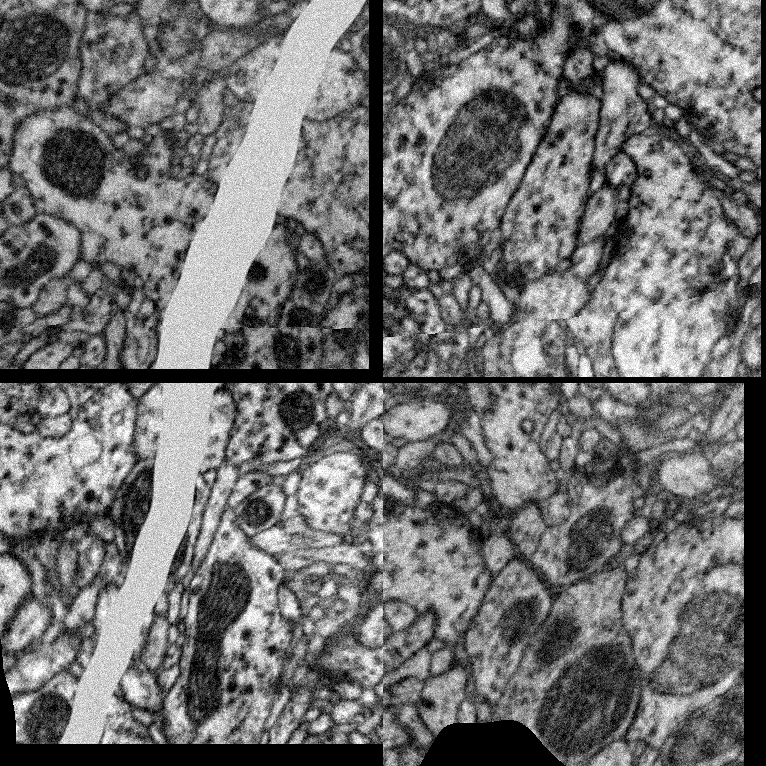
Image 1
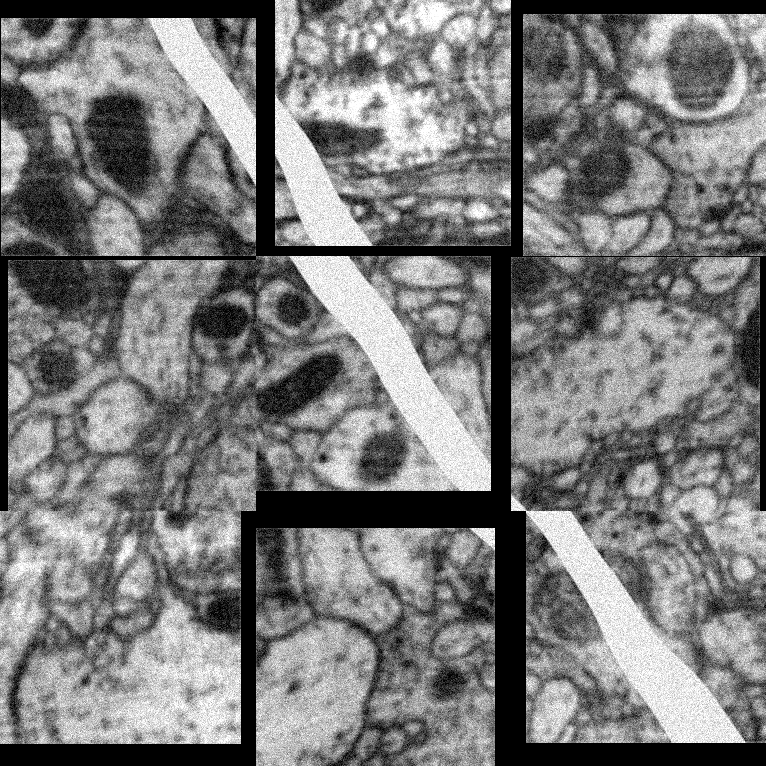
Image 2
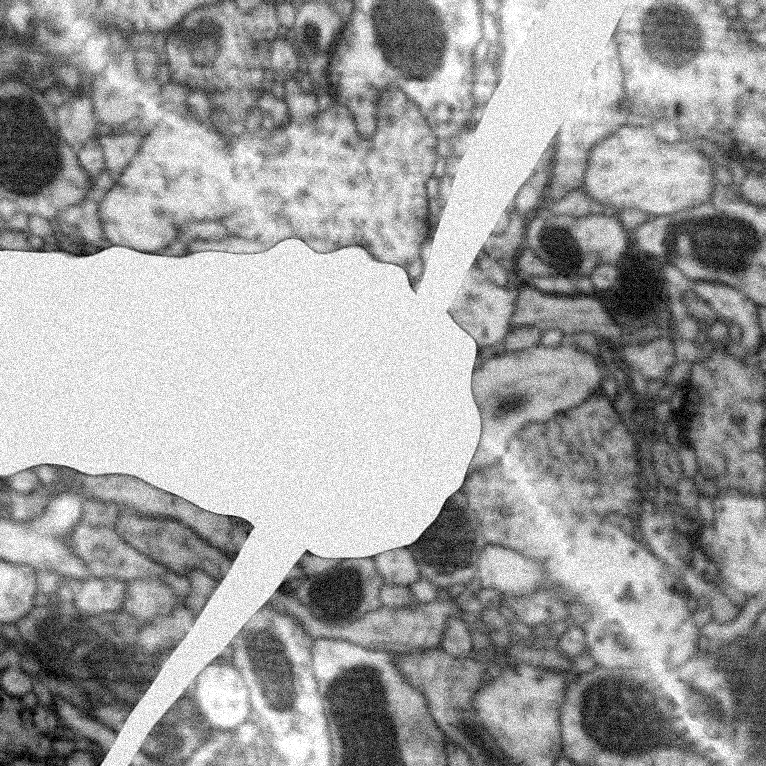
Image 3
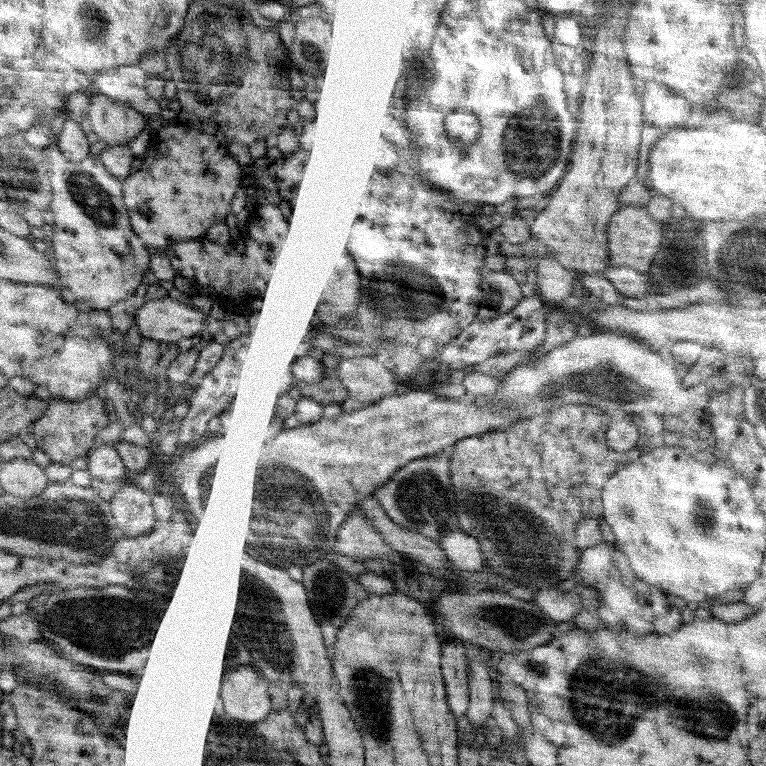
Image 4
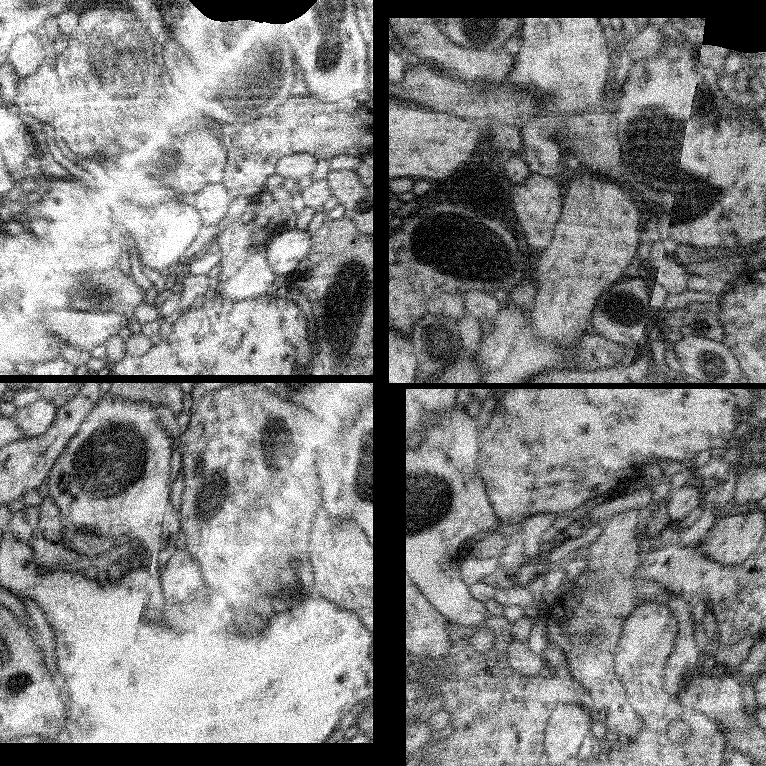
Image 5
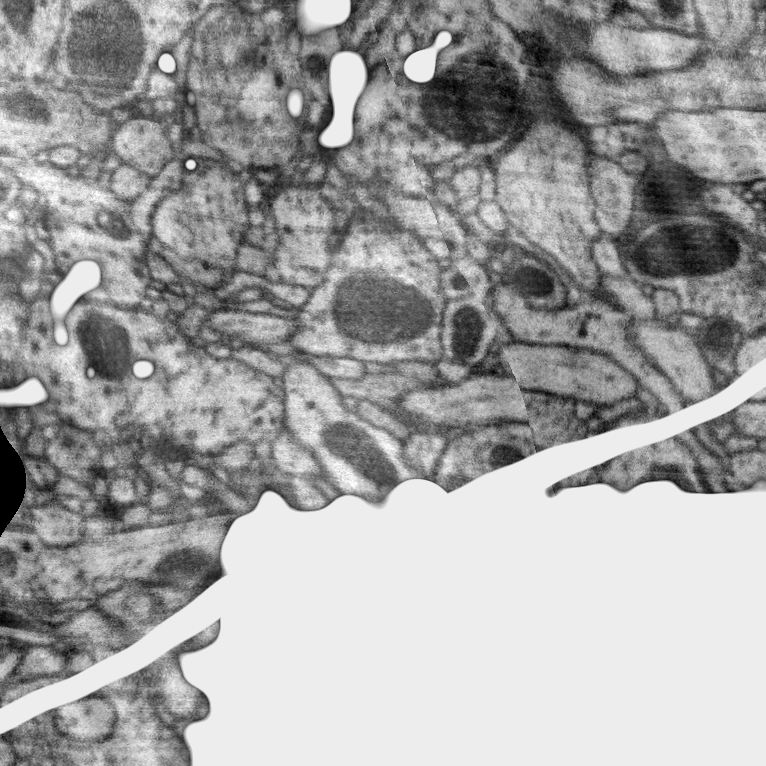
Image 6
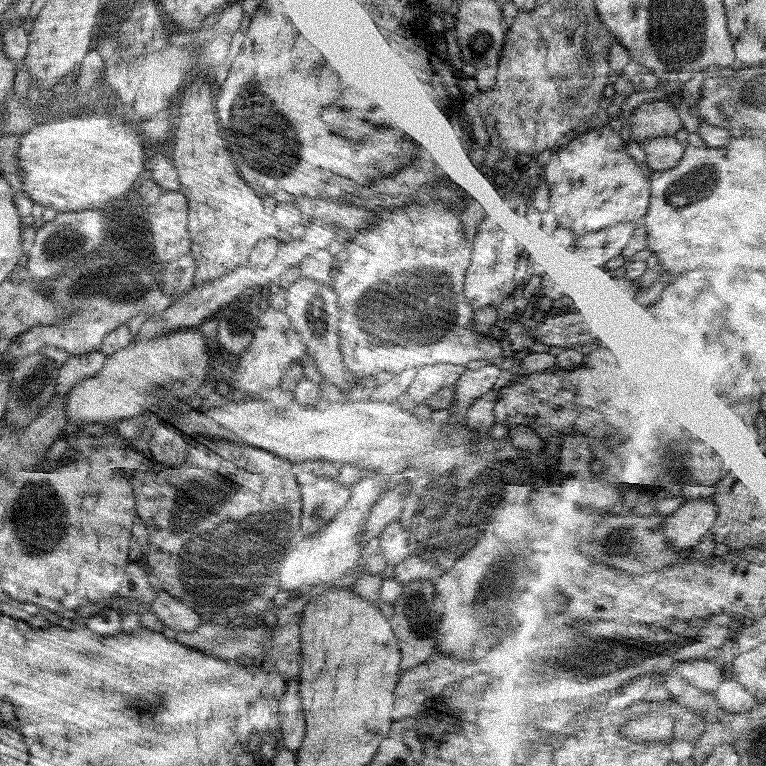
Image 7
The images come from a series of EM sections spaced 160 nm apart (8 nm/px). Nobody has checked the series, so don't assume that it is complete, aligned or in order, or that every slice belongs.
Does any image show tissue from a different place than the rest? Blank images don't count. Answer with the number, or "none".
1

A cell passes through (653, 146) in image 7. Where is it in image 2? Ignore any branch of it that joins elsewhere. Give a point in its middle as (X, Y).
(662, 232)

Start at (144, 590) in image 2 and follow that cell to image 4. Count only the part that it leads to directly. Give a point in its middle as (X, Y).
(560, 607)

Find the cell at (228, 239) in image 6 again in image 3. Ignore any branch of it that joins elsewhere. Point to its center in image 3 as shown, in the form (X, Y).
(190, 169)

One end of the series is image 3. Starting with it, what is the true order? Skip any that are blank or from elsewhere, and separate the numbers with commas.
3, 4, 7, 6, 5, 2

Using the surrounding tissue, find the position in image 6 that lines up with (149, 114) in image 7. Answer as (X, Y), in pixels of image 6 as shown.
(623, 92)

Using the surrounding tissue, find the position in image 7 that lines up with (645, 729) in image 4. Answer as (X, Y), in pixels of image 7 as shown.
(120, 743)

